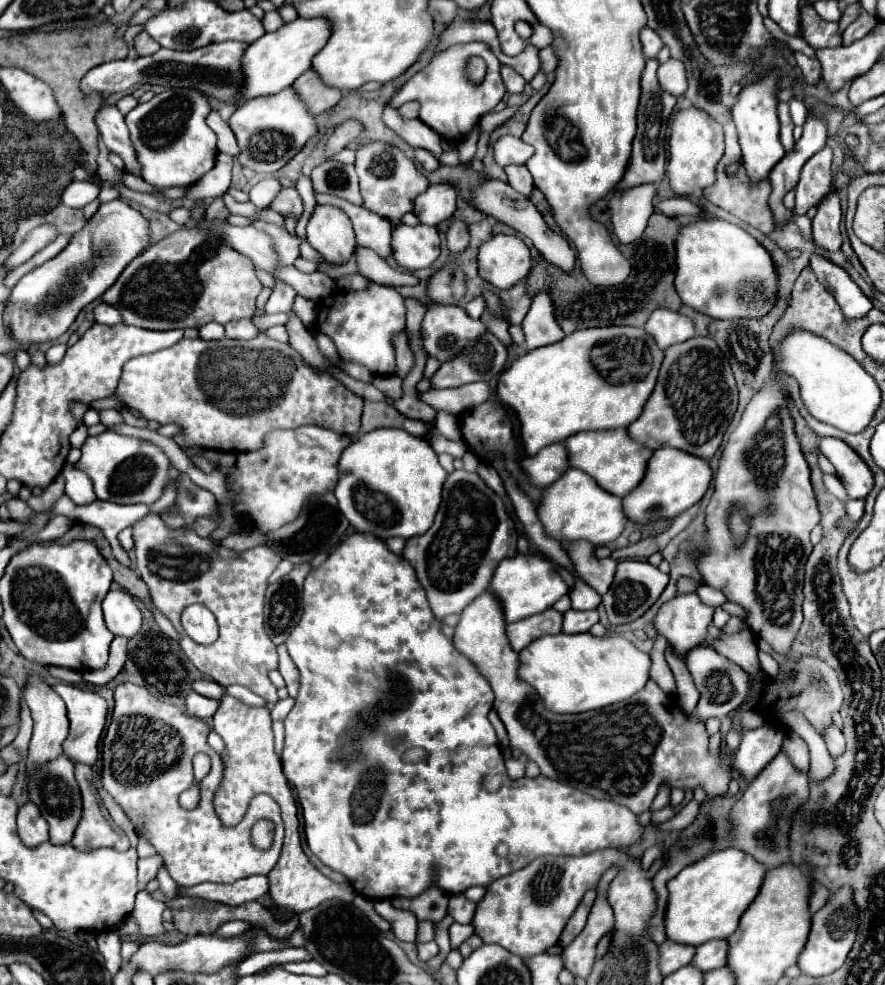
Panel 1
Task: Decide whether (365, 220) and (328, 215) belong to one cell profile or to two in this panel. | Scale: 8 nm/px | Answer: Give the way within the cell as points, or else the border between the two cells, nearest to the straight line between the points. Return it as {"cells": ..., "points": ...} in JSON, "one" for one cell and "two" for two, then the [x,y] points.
{"cells":"two","points":[[318,205],[334,205],[345,211],[350,217],[350,222],[353,224],[356,246]]}

